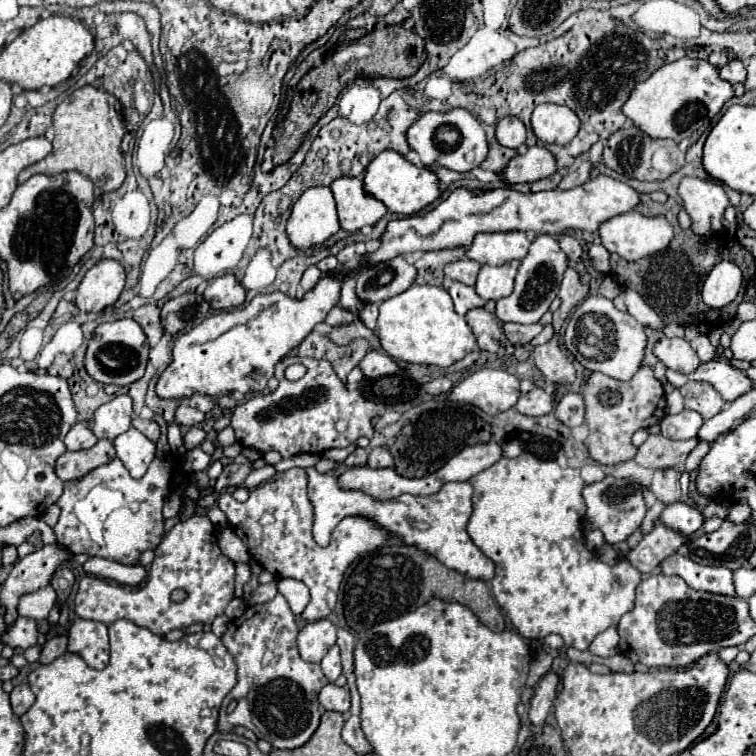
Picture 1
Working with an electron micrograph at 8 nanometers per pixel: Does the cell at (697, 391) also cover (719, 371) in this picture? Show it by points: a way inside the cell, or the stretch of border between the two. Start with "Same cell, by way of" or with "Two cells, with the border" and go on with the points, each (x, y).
Two cells, with the border (687, 379), (707, 382), (708, 384), (711, 384), (720, 393), (720, 396), (724, 398), (726, 404)

